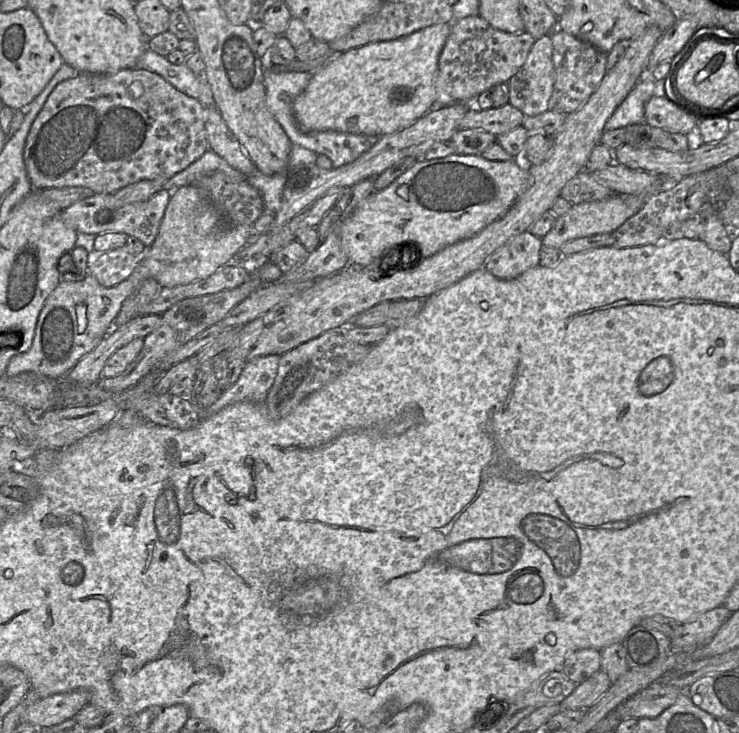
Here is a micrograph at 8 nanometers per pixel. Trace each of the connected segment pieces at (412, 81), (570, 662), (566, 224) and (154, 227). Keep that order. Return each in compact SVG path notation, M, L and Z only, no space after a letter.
M451 23L436 24L398 39L373 42L336 54L330 63L312 73L308 85L293 102L294 117L300 129L304 132L331 130L380 137L416 122L435 104L439 56L451 26Z
M594 648L577 650L569 654L561 666L564 675L580 684L601 670L601 653Z
M615 194L609 198L574 204L564 215L556 218L552 229L542 239L544 247L559 249L564 243L596 234L612 233L634 216L644 205L647 197L641 195Z
M163 188L144 202L125 204L115 199L113 194L94 194L77 201L61 212L64 224L77 233L97 236L105 232L119 232L139 239L148 249L156 240L162 219L173 190Z

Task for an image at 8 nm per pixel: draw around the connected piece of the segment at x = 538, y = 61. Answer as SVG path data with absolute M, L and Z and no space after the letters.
M550 35L535 40L524 64L508 81L509 103L525 116L548 111L555 70Z

